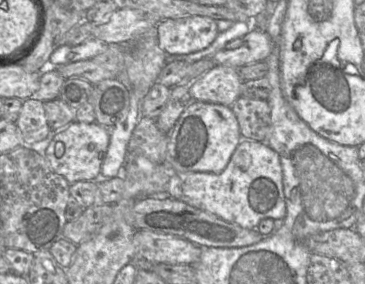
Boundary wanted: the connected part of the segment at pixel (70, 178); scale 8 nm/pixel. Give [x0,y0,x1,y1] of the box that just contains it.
[45,121,110,184]

